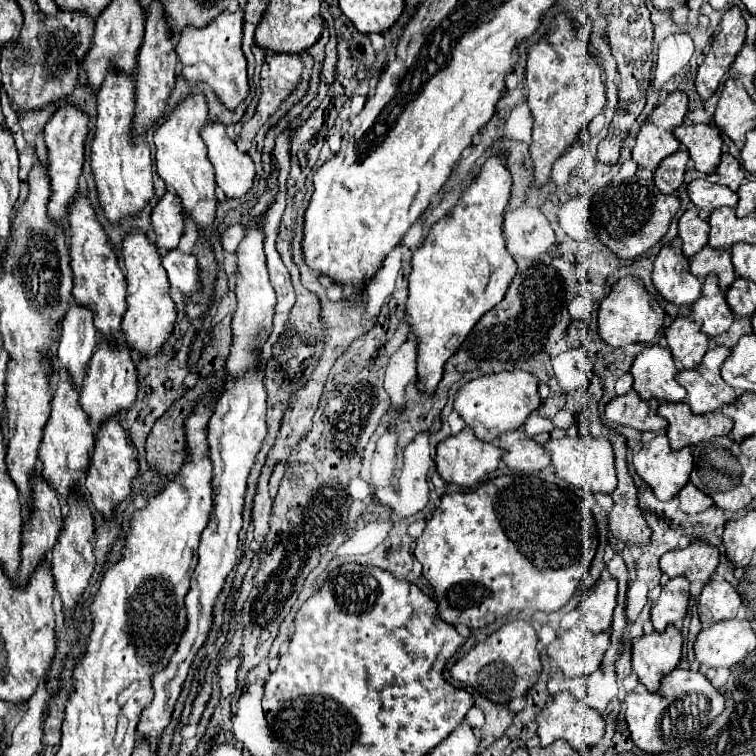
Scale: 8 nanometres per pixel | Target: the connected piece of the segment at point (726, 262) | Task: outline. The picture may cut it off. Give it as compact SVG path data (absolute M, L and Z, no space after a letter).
M706 245L702 251L698 251L692 259L690 259L690 271L698 277L704 279L710 273L718 275L718 283L720 289L726 291L728 285L732 285L732 281L736 279L736 273L732 269L732 257L728 249L712 249L710 245Z

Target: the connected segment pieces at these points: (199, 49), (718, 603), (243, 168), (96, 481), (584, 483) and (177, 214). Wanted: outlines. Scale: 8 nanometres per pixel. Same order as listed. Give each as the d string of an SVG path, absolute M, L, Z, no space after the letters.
M240 9L236 13L222 13L202 29L186 27L176 45L176 53L182 63L180 75L190 87L208 85L226 109L236 111L236 107L248 97L248 91L250 91L248 77L246 77L246 57L240 45L242 45L242 11Z
M710 579L702 595L698 599L698 615L704 627L710 627L718 621L734 619L740 607L740 595L738 591L724 579Z
M208 123L202 129L202 139L208 147L208 159L216 171L216 183L228 199L244 197L254 185L254 161L248 153L242 153L234 141L226 137L226 129L220 123Z
M118 417L108 419L106 423L100 425L96 433L96 445L92 451L92 463L88 469L88 479L84 483L94 507L102 513L106 521L114 521L114 511L116 507L132 495L132 481L138 477L138 459L136 459L136 449L132 443L126 439L124 429L118 421Z
M562 437L552 439L544 445L552 455L554 471L560 479L586 489L590 493L612 493L616 489L616 471L614 471L614 449L606 437Z
M168 191L152 211L152 227L156 233L156 245L160 249L176 249L184 233L182 203L180 197Z

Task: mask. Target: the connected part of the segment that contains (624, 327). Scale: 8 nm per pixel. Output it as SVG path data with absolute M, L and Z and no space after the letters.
M628 275L616 281L610 293L602 299L598 307L598 333L612 347L624 347L628 343L652 343L658 331L664 327L666 313L658 305L656 295L646 291L640 279Z

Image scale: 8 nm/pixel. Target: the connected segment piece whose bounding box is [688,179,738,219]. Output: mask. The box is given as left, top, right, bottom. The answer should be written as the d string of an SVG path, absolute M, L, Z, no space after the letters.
M696 179L688 185L688 195L692 199L692 203L700 209L700 217L708 219L708 213L712 213L712 209L728 205L734 207L738 203L738 197L734 191L730 191L724 185L718 183L710 183L706 179Z

